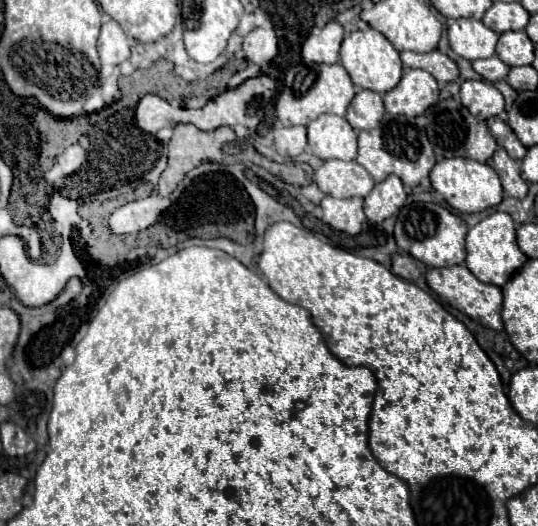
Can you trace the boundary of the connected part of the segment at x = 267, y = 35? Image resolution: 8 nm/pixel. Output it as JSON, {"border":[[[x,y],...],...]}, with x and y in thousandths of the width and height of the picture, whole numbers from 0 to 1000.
{"border":[[[470,55],[452,78],[455,108],[478,124],[504,116],[515,105],[515,70],[507,55]]]}

